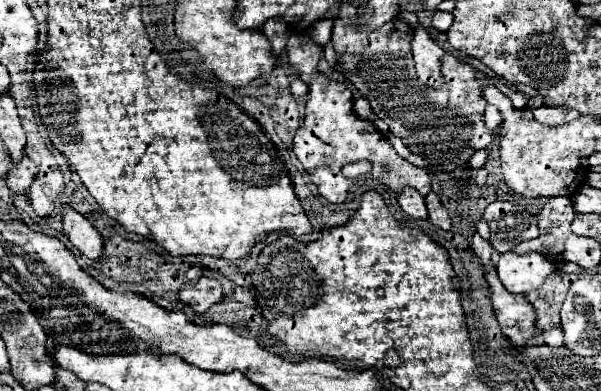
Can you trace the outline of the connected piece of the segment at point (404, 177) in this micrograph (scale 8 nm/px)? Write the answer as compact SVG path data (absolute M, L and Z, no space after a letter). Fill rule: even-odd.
M300 34L290 36L288 46L286 46L288 64L300 74L300 80L308 84L306 114L304 114L300 128L296 130L292 150L298 156L298 160L302 162L310 180L318 186L322 196L342 204L352 186L352 180L346 180L342 176L342 172L340 172L342 166L348 162L366 158L376 166L376 170L372 174L382 184L392 188L396 194L400 194L406 186L412 186L412 188L420 190L422 196L426 196L430 192L428 172L424 168L418 168L418 166L410 164L408 160L400 158L396 154L396 150L392 148L392 144L388 142L388 138L370 120L364 120L354 114L354 110L352 110L354 96L348 90L348 86L342 82L330 80L328 76L324 76L318 70L320 52L322 52L322 46L314 44L310 40L310 36L300 36Z

